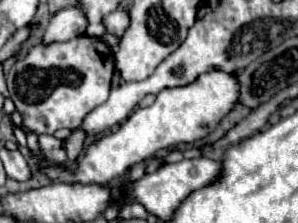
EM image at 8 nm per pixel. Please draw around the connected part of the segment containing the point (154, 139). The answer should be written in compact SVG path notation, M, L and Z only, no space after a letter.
M211 70L201 74L189 86L165 88L157 94L157 100L149 108L137 108L121 128L109 136L93 142L79 164L77 174L67 170L49 168L47 174L55 182L79 182L79 184L105 184L121 176L133 164L153 156L155 152L175 146L193 144L211 134L221 120L237 106L237 76L225 74L223 70Z

